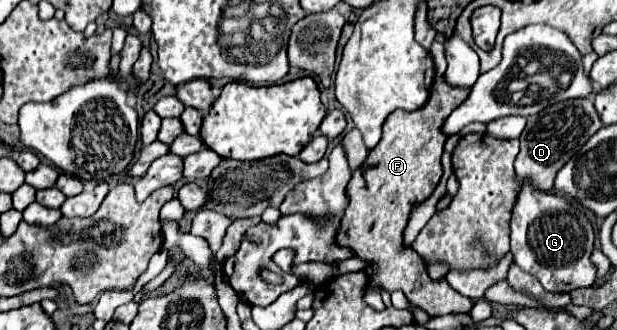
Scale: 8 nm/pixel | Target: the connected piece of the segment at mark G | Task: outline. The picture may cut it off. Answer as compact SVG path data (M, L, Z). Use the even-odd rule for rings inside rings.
M523 186L513 206L511 218L511 254L515 264L533 274L549 292L571 292L593 286L595 266L589 262L593 252L593 226L581 208L569 206L563 196L539 192Z

